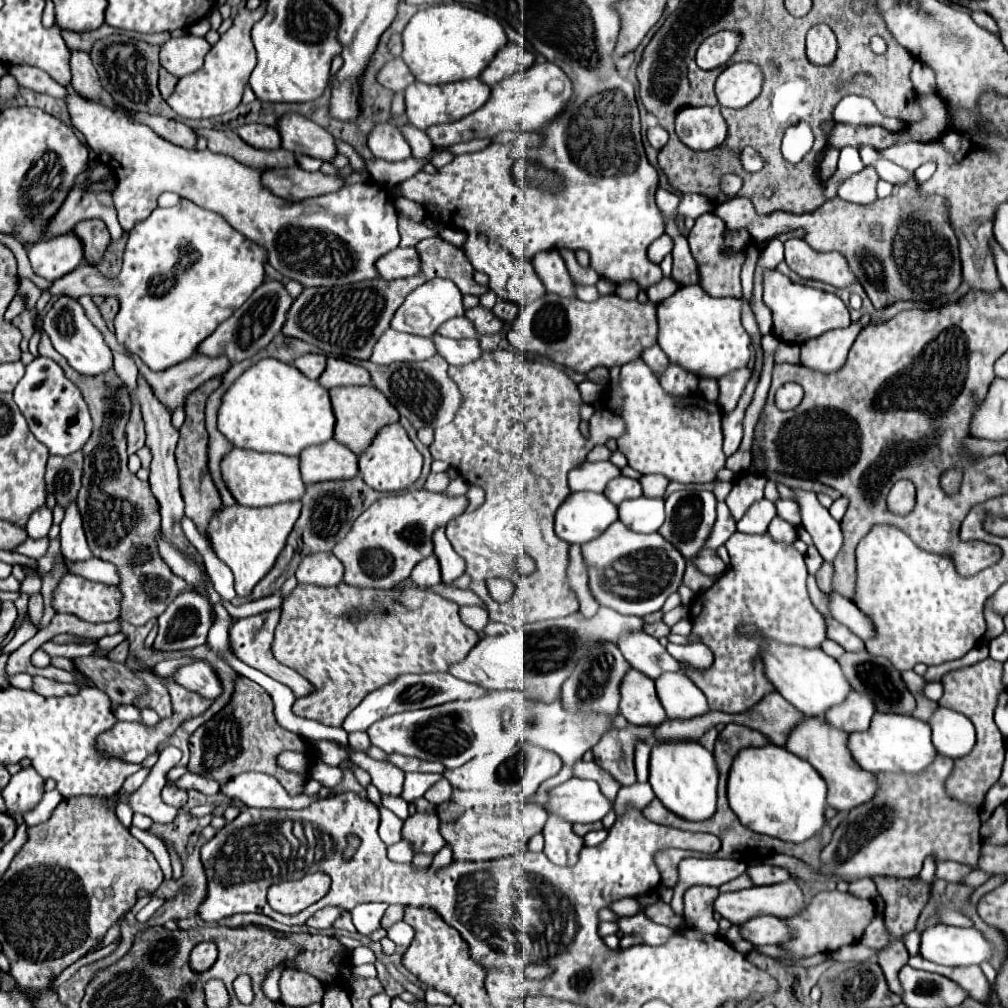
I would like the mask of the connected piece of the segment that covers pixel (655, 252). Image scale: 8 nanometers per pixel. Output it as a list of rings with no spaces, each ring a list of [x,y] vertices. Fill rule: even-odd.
[[[662,234],[660,238],[656,238],[656,240],[650,244],[650,260],[652,260],[654,264],[660,264],[662,258],[664,258],[670,250],[672,250],[672,240],[670,240],[670,236]]]

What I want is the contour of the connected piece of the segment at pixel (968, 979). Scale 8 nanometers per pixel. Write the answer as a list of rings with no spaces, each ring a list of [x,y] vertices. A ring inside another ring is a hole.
[[[920,962],[920,970],[928,970],[928,972],[938,972],[944,974],[946,978],[958,982],[968,994],[970,998],[982,1002],[988,998],[988,980],[982,974],[980,966],[978,968],[946,968],[946,966],[936,966],[932,962]]]

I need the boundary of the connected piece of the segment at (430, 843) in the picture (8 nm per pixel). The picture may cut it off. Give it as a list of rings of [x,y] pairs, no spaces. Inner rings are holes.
[[[416,812],[404,822],[402,838],[412,844],[414,852],[434,856],[446,844],[438,828],[440,828],[440,818],[436,816],[436,812],[428,812],[428,814]]]

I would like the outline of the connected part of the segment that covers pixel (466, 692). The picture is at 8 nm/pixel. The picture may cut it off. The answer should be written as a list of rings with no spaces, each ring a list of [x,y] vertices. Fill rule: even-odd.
[[[436,672],[436,674],[404,674],[398,676],[398,680],[382,686],[380,690],[370,692],[358,708],[354,708],[350,712],[350,716],[344,720],[342,728],[350,734],[356,730],[368,730],[376,720],[382,720],[386,716],[398,714],[398,712],[406,712],[406,710],[420,710],[420,708],[432,708],[438,704],[446,704],[446,702],[454,702],[454,700],[472,700],[472,698],[482,698],[486,696],[486,690],[458,680],[448,672]]]

